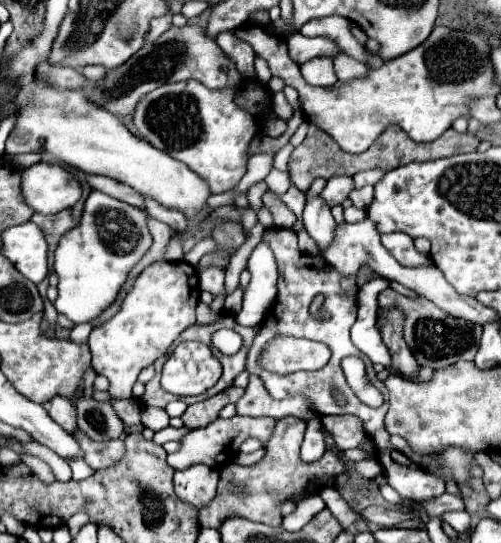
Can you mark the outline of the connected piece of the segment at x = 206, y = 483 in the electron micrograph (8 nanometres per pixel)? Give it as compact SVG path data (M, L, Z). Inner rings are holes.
M203 464L191 466L187 470L179 470L175 472L175 478L173 478L175 494L179 496L179 500L195 508L203 508L215 498L217 482L219 482L217 470L207 468Z

